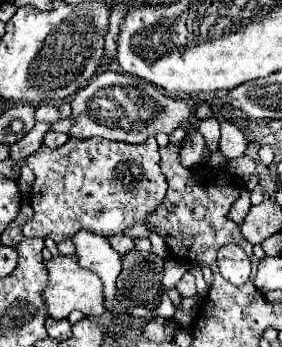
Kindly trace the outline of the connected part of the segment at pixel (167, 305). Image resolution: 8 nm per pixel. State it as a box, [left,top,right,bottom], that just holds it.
[152,295,175,319]

